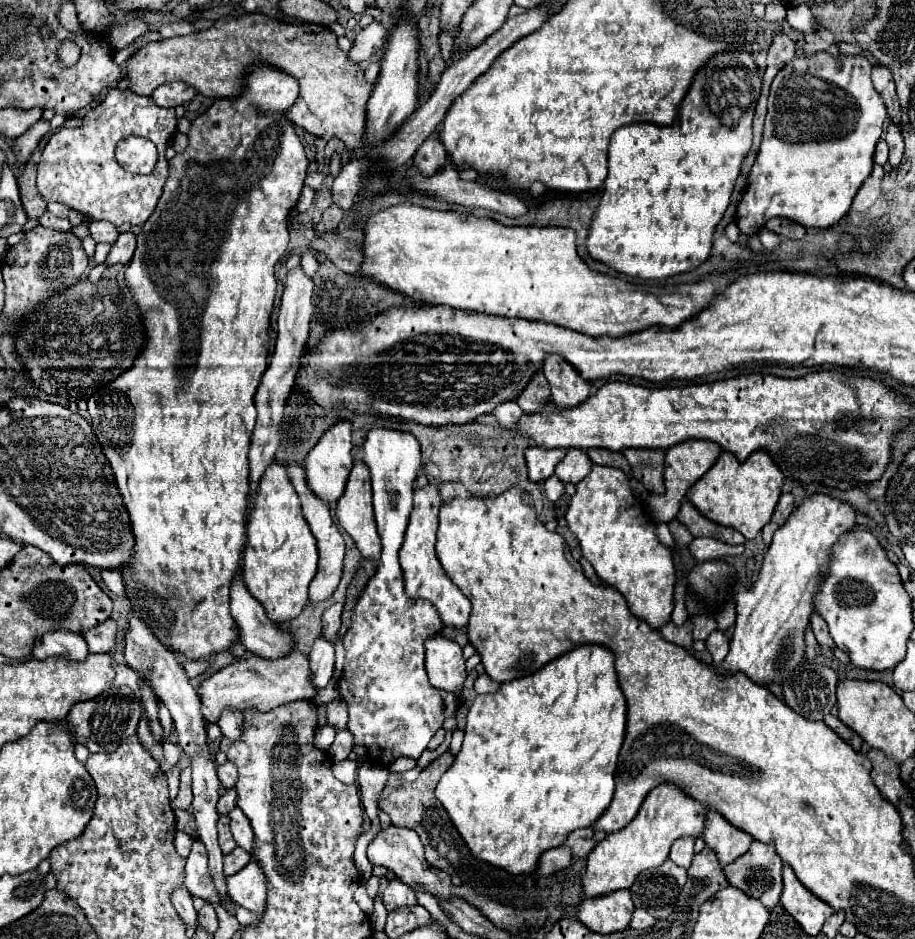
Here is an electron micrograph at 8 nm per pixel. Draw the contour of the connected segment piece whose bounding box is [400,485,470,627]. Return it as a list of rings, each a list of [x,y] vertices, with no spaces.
[[[426,485],[426,487],[414,487],[414,509],[410,515],[410,523],[404,535],[404,543],[400,547],[400,565],[404,571],[404,583],[406,583],[406,593],[412,599],[426,599],[430,601],[438,613],[444,625],[456,625],[456,627],[466,627],[468,617],[470,617],[470,601],[468,597],[452,583],[452,579],[446,575],[442,569],[434,543],[436,543],[436,529],[438,529],[438,511],[444,505],[444,499],[440,497],[440,491],[436,485]]]

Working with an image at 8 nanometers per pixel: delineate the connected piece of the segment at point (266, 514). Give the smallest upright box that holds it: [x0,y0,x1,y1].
[242,463,318,623]

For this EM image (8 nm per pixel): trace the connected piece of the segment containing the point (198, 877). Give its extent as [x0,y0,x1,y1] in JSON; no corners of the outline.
[184,841,226,905]

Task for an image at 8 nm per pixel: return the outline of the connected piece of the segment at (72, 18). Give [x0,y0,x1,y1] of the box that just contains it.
[58,3,84,33]

